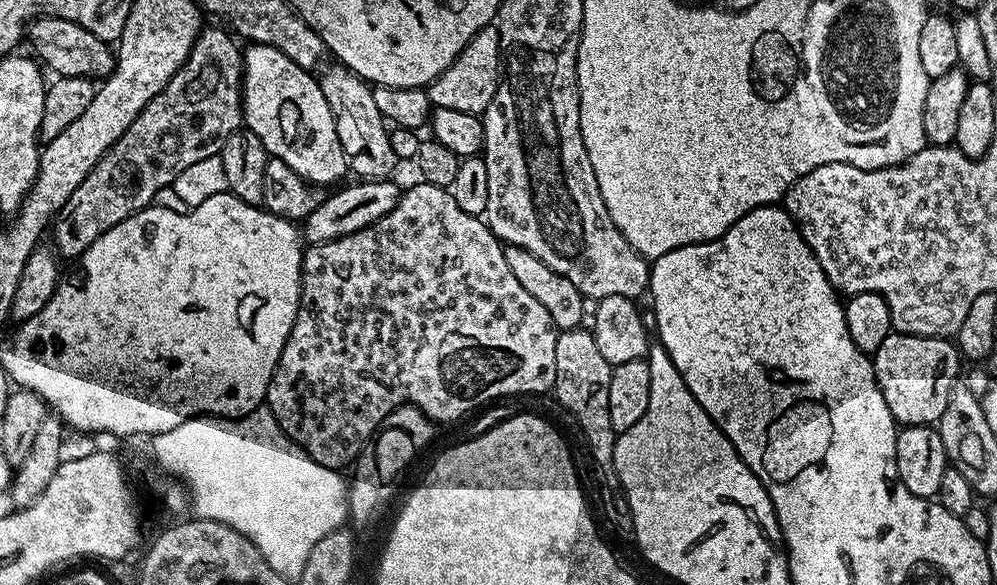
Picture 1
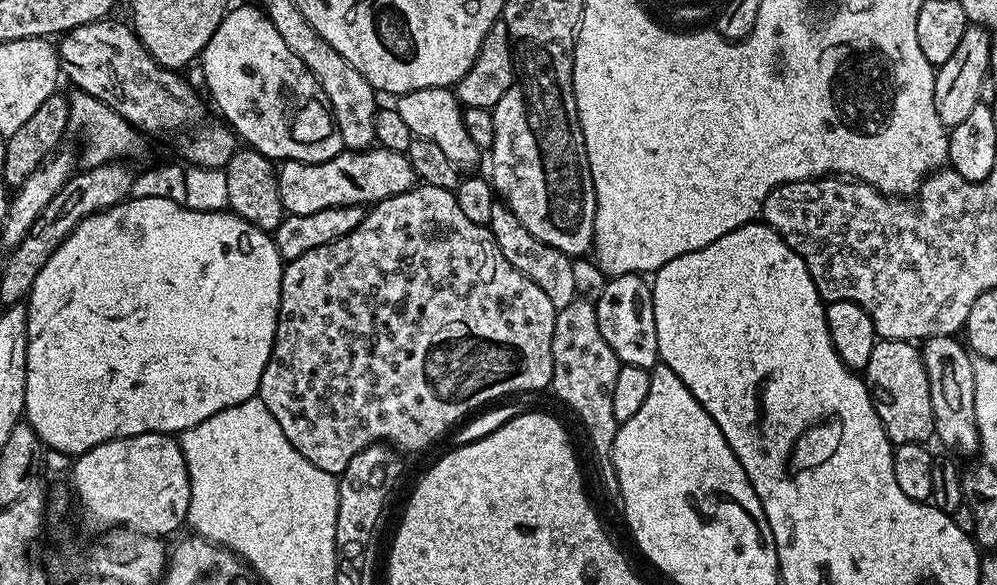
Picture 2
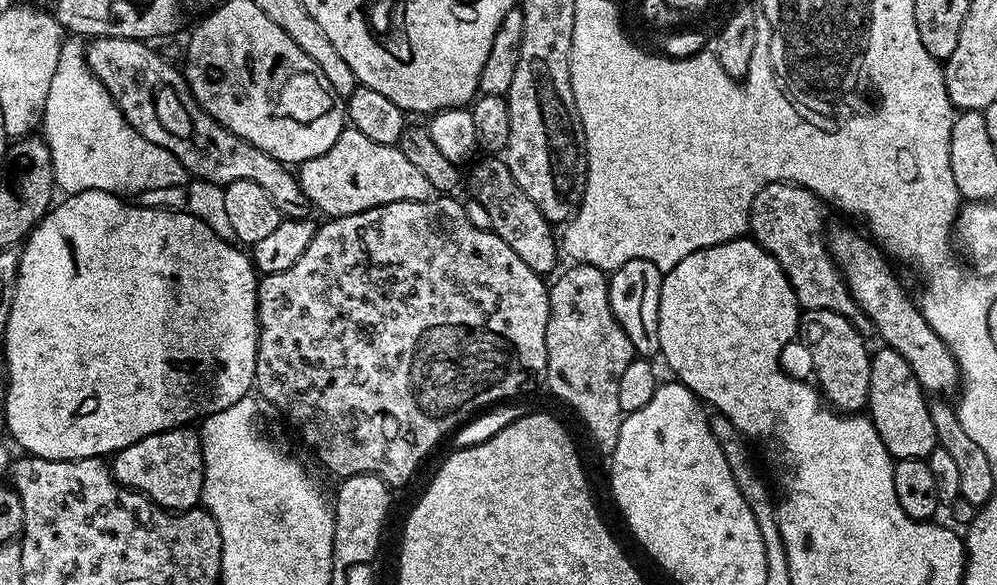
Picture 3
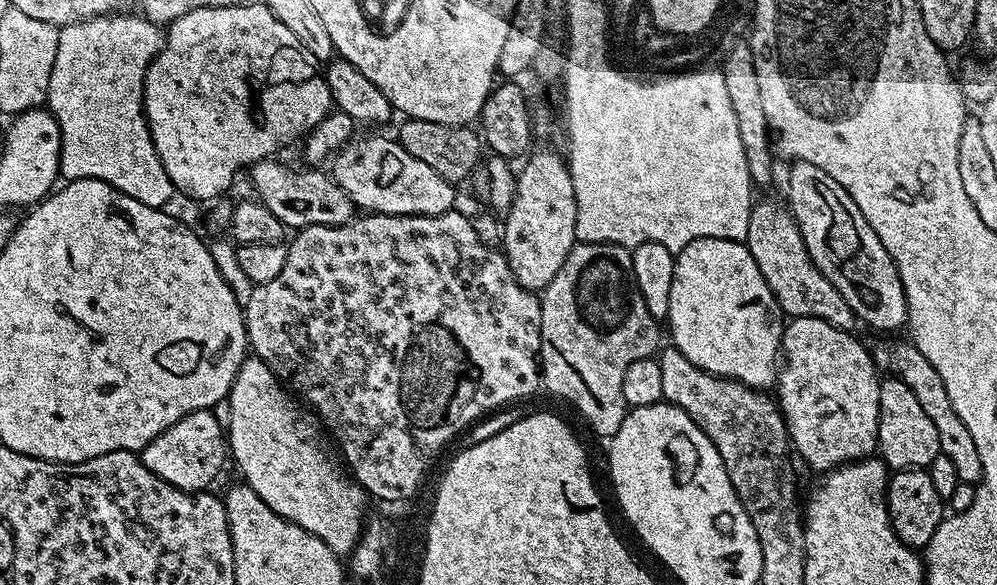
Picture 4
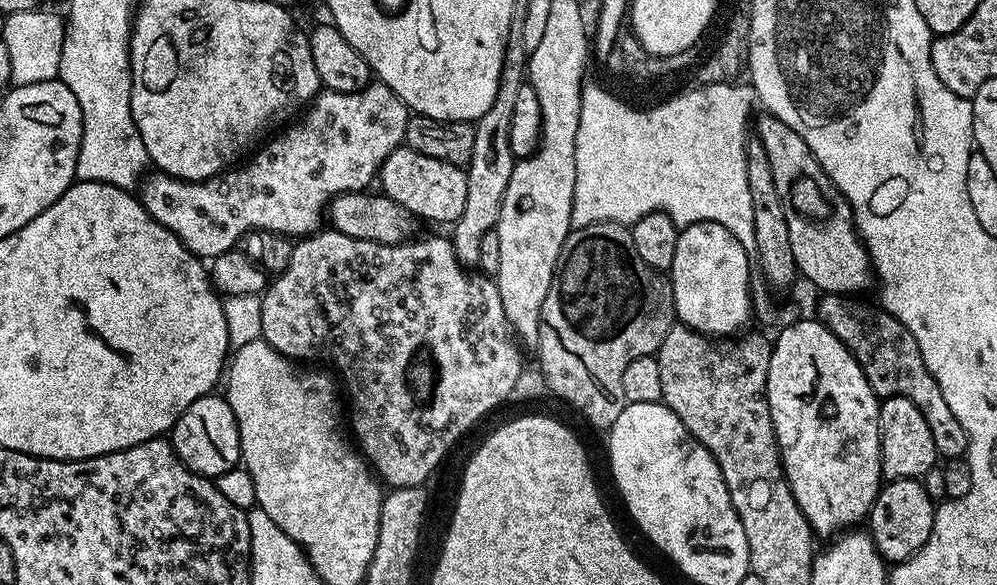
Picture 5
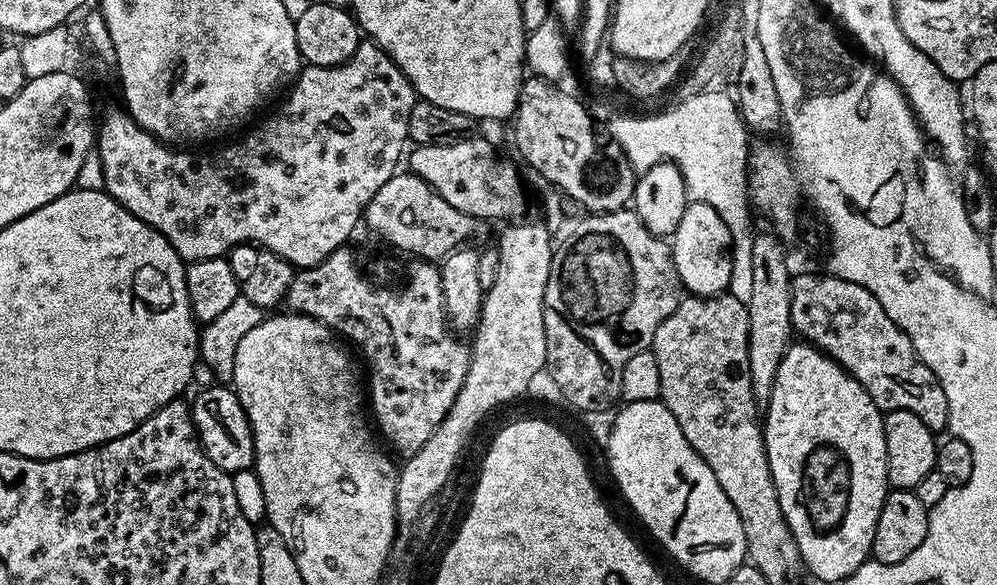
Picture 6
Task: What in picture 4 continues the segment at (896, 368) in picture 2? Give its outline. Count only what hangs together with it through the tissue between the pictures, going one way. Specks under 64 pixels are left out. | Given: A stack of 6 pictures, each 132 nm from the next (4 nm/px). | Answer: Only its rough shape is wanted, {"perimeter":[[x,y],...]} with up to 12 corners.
{"perimeter":[[881,379],[876,435],[889,469],[927,469],[938,430],[906,382]]}

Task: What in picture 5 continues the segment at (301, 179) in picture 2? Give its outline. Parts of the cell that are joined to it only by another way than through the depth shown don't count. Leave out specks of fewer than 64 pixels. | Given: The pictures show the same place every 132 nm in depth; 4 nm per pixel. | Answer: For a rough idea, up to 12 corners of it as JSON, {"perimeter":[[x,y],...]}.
{"perimeter":[[401,146],[383,195],[421,221],[451,226],[466,202],[464,168]]}

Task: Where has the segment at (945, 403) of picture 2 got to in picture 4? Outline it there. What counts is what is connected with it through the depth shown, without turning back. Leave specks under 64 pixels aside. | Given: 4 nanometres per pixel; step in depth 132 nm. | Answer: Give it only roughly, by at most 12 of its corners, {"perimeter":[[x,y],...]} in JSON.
{"perimeter":[[811,159],[788,172],[808,257],[861,325],[896,334],[896,264]]}

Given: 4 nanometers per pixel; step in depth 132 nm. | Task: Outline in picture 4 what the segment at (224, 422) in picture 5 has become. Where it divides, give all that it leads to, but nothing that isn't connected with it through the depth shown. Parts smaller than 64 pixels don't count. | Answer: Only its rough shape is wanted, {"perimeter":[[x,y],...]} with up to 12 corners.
{"perimeter":[[215,411],[186,414],[144,465],[184,492],[211,489],[229,459]]}

